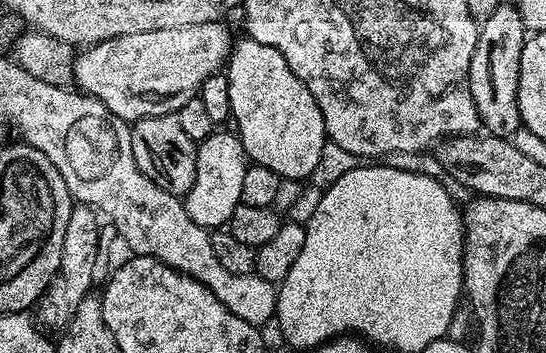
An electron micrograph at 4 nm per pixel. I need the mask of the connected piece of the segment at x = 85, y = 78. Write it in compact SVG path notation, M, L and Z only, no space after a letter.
M222 21L191 23L170 30L105 39L86 47L74 59L74 81L86 95L96 97L129 124L144 117L175 114L230 59L233 37L224 24Z

